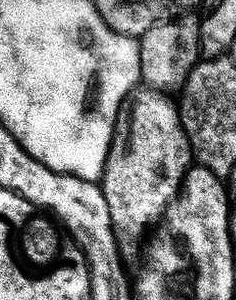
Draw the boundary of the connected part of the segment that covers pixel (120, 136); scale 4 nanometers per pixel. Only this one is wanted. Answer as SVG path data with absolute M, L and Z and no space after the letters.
M150 90L140 91L134 100L130 105L131 113L128 116L126 113L125 116L127 136L123 130L116 131L115 141L111 144L111 153L107 159L107 169L104 170L101 181L104 196L112 214L112 225L114 227L119 224L119 228L131 228L131 224L152 224L152 222L162 221L163 215L170 210L171 203L175 199L177 201L180 199L184 185L188 181L188 175L193 168L190 138L182 124L182 114L176 101L170 95Z

